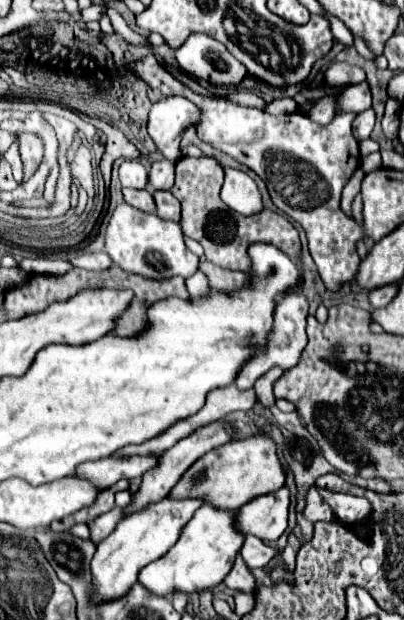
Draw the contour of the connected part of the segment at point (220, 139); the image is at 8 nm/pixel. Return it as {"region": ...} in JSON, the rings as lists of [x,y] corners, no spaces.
{"region":[[[153,55],[131,63],[129,69],[147,81],[149,87],[159,89],[165,97],[187,97],[203,111],[203,119],[197,125],[199,139],[247,165],[267,183],[273,203],[305,229],[311,257],[319,269],[321,279],[331,291],[339,289],[341,283],[355,277],[361,261],[355,253],[355,243],[361,239],[361,225],[339,209],[343,185],[351,179],[359,163],[359,145],[351,131],[355,113],[339,113],[327,127],[321,127],[305,113],[269,115],[263,109],[241,107],[225,99],[197,95],[175,75],[171,75]]]}

